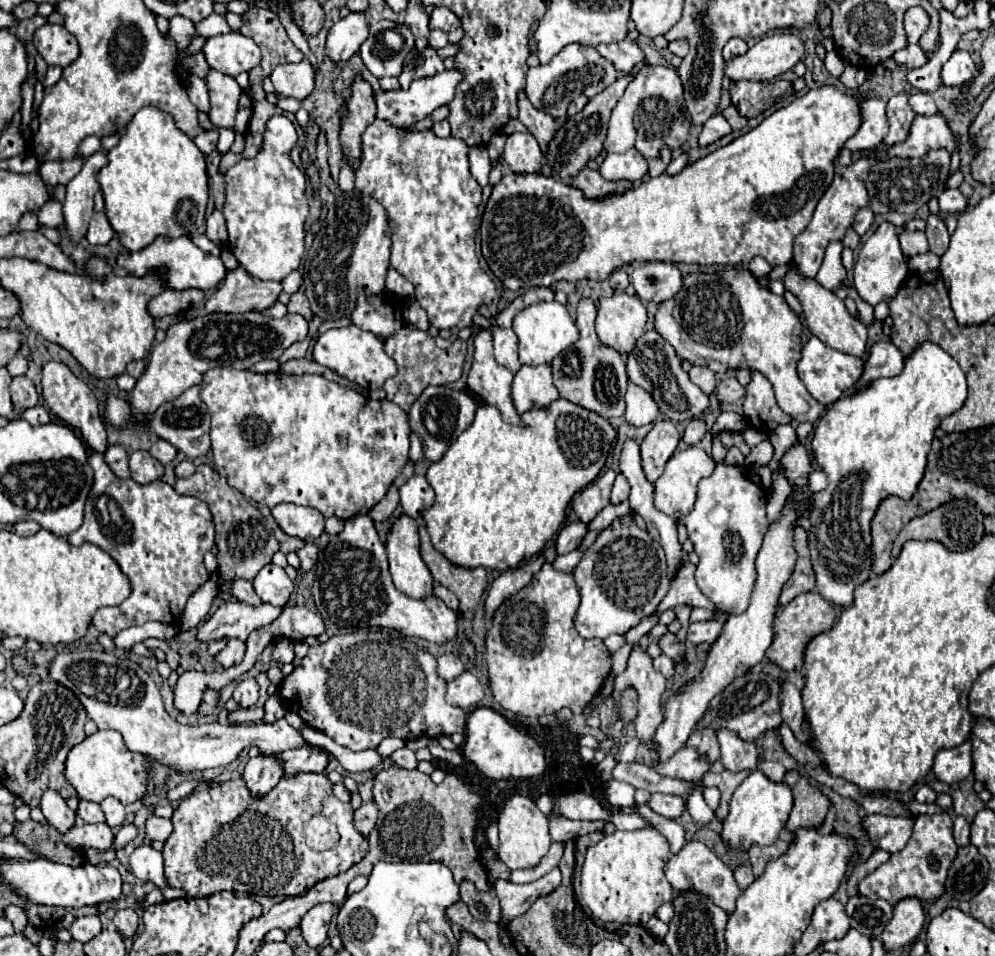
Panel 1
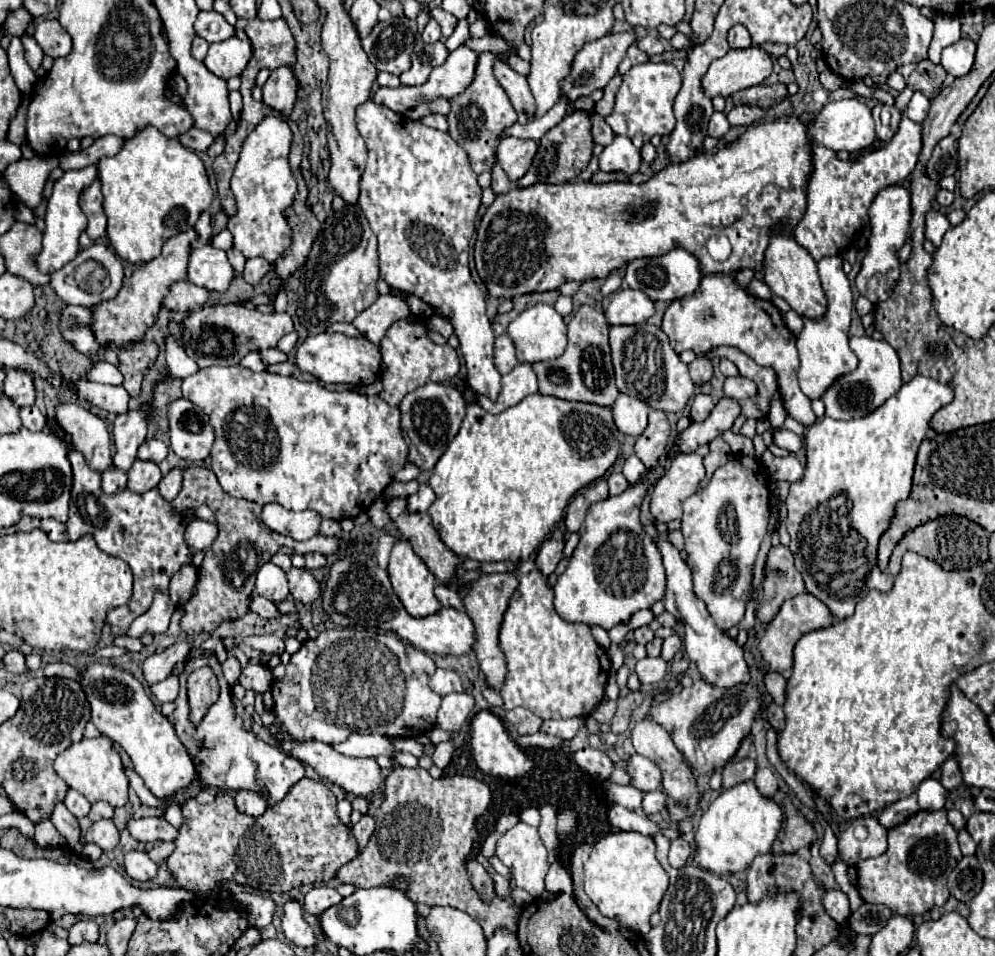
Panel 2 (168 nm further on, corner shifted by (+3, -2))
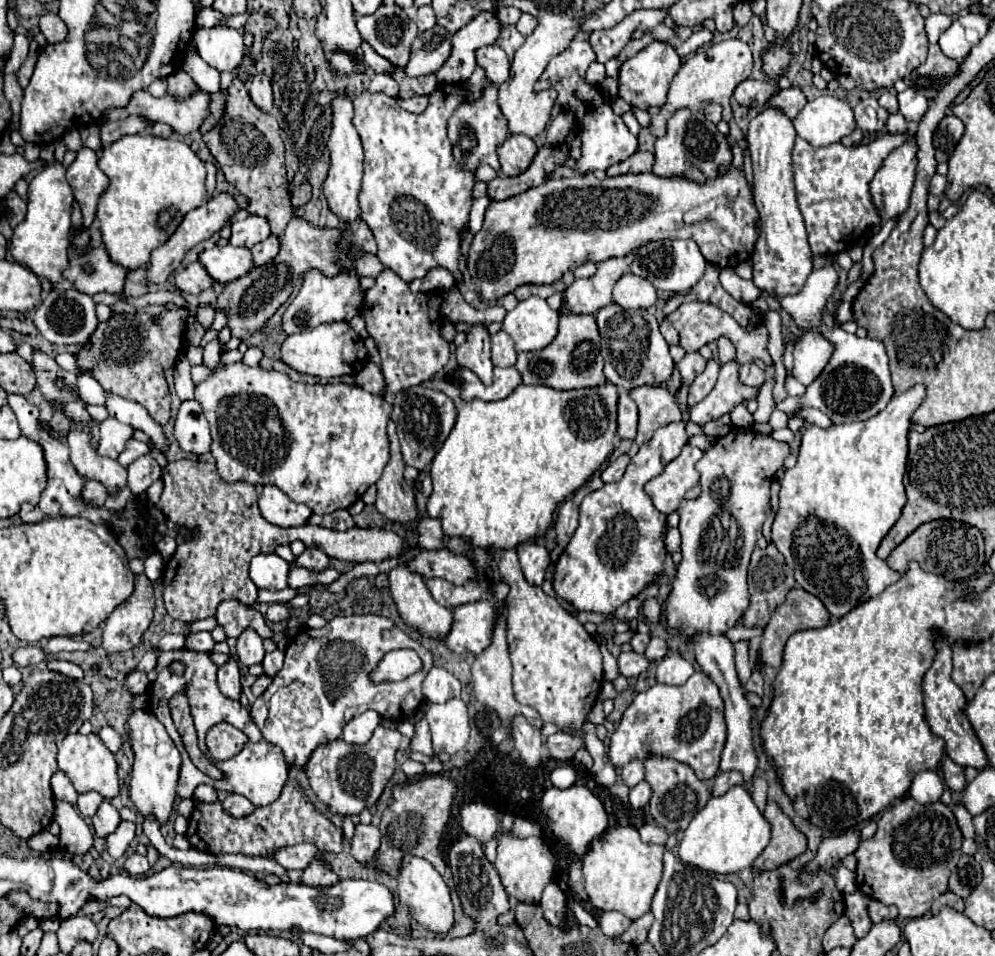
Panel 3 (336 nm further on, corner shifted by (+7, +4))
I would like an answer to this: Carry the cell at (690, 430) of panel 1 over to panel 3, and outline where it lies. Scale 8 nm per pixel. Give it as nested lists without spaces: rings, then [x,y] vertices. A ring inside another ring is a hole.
[[[711,359],[711,361],[707,363],[707,369],[705,369],[701,375],[695,377],[695,381],[693,381],[691,387],[689,387],[688,409],[682,413],[683,421],[689,421],[690,408],[693,407],[693,405],[697,405],[699,401],[703,401],[703,399],[711,393],[711,389],[715,387],[715,381],[717,381],[717,371],[719,371],[719,367],[721,367],[721,365]]]

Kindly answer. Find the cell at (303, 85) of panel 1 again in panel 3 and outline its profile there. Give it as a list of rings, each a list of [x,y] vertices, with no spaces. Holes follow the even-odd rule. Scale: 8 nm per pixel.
[[[259,73],[253,77],[253,81],[249,85],[249,95],[259,109],[269,111],[273,107],[273,87],[265,73]]]

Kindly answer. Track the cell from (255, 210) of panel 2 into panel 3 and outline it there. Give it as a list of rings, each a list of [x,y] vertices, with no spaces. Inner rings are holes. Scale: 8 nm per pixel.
[[[249,215],[243,221],[231,223],[231,243],[235,247],[253,247],[255,243],[261,243],[271,237],[271,229],[267,219],[261,219],[257,215]]]

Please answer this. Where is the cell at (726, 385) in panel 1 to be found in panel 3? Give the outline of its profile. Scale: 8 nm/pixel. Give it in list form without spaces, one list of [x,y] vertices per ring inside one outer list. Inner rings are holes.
[[[741,365],[739,367],[739,381],[749,387],[761,387],[765,383],[765,371],[759,365]]]

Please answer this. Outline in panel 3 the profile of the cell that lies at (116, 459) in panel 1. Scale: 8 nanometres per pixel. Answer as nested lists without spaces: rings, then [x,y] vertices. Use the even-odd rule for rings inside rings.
[[[87,481],[85,489],[81,491],[81,495],[91,505],[105,505],[105,501],[107,501],[107,487],[103,483],[99,483],[99,481]]]

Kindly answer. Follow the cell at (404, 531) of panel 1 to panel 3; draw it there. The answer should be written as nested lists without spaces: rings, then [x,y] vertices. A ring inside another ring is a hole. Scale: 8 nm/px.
[[[397,565],[395,569],[389,571],[389,583],[391,583],[391,587],[389,587],[391,599],[393,599],[393,603],[395,603],[395,607],[397,607],[399,615],[401,615],[401,619],[403,619],[405,623],[409,623],[411,627],[415,627],[421,635],[433,637],[433,639],[439,639],[439,637],[443,637],[443,635],[449,631],[449,627],[451,627],[451,623],[453,623],[453,613],[451,613],[451,609],[439,605],[439,603],[431,597],[429,589],[427,589],[427,585],[425,585],[425,579],[423,579],[419,573],[411,571],[411,569],[405,567],[405,565]]]

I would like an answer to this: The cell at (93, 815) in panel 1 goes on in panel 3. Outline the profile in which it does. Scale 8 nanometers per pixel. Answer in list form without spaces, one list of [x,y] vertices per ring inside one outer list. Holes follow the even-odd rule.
[[[57,771],[57,773],[53,775],[51,787],[53,787],[53,795],[55,795],[55,799],[65,801],[65,803],[71,803],[71,805],[75,805],[75,803],[77,803],[79,793],[77,793],[77,791],[75,791],[75,787],[71,785],[69,777],[65,777],[65,773]]]

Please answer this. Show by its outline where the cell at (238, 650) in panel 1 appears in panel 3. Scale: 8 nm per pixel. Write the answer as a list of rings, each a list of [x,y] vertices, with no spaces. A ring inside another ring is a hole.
[[[229,659],[225,665],[219,667],[217,681],[219,681],[219,689],[223,695],[227,695],[229,699],[239,699],[241,673],[239,673],[239,665],[235,659]]]

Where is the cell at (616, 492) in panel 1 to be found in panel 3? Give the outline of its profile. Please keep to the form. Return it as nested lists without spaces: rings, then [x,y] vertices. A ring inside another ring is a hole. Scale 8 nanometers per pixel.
[[[621,455],[617,461],[613,461],[613,463],[601,473],[603,483],[615,483],[615,481],[619,481],[619,479],[623,477],[623,473],[625,473],[629,461],[631,461],[629,455]]]

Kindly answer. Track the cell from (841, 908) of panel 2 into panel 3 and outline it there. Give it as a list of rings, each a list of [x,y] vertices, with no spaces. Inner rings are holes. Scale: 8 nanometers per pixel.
[[[843,865],[837,867],[835,871],[835,883],[837,883],[837,889],[843,893],[843,895],[849,895],[849,893],[855,893],[857,891],[857,885],[855,885],[855,873],[845,869]]]

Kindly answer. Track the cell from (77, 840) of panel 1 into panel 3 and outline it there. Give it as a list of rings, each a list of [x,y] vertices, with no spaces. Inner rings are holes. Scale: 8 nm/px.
[[[103,801],[97,813],[93,815],[93,829],[99,837],[107,837],[117,829],[119,821],[121,821],[119,811],[109,801]]]

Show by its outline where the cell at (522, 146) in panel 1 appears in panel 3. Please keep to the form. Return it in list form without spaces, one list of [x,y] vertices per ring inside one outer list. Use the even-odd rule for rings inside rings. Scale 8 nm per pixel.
[[[511,135],[497,147],[501,171],[507,177],[515,177],[517,173],[525,171],[529,167],[529,161],[533,161],[535,153],[537,153],[535,141],[525,135]]]

